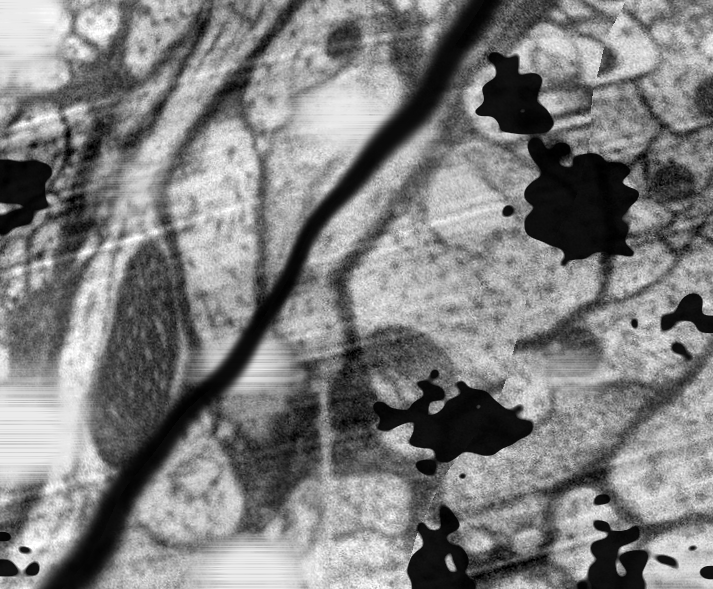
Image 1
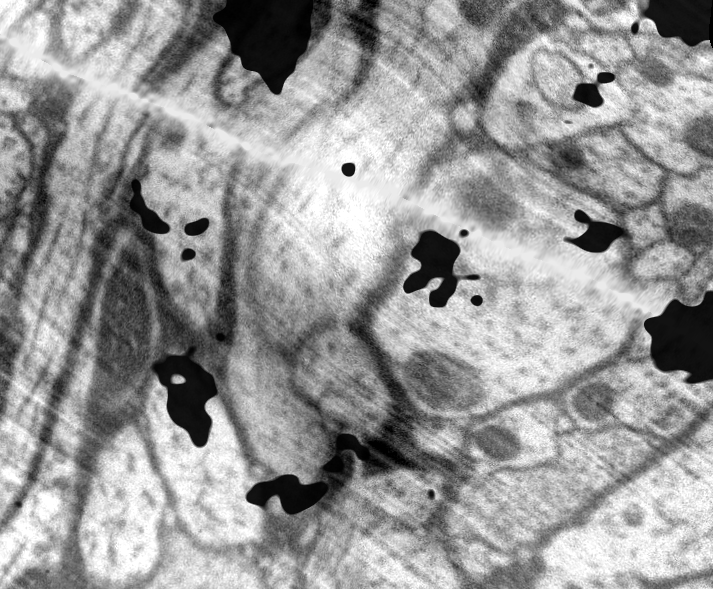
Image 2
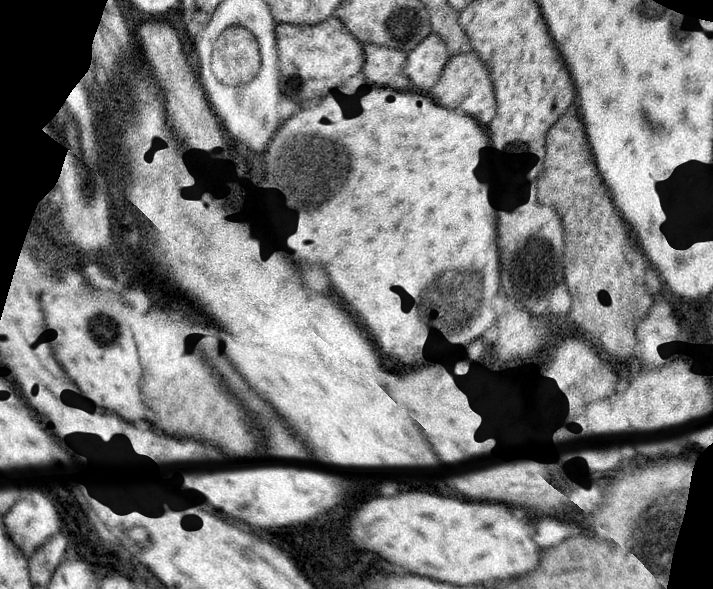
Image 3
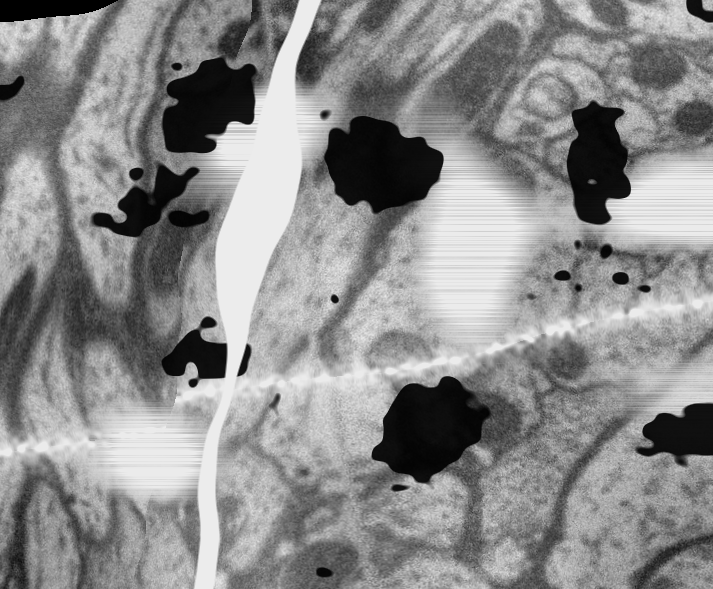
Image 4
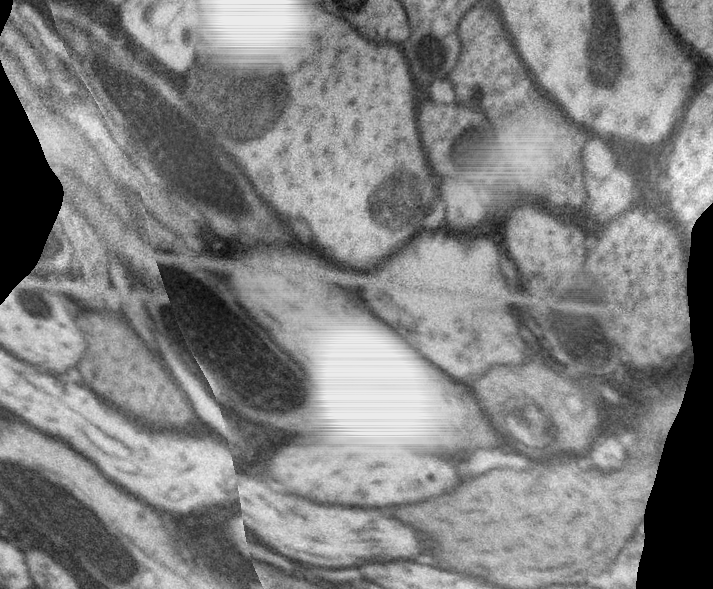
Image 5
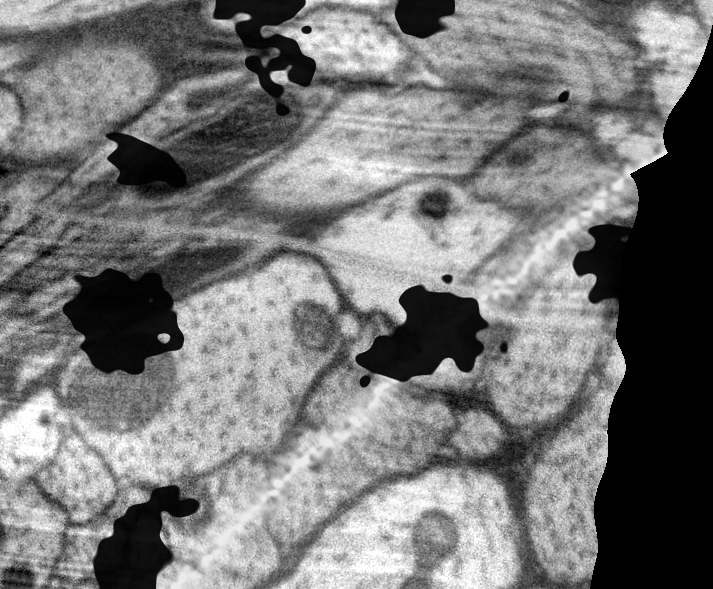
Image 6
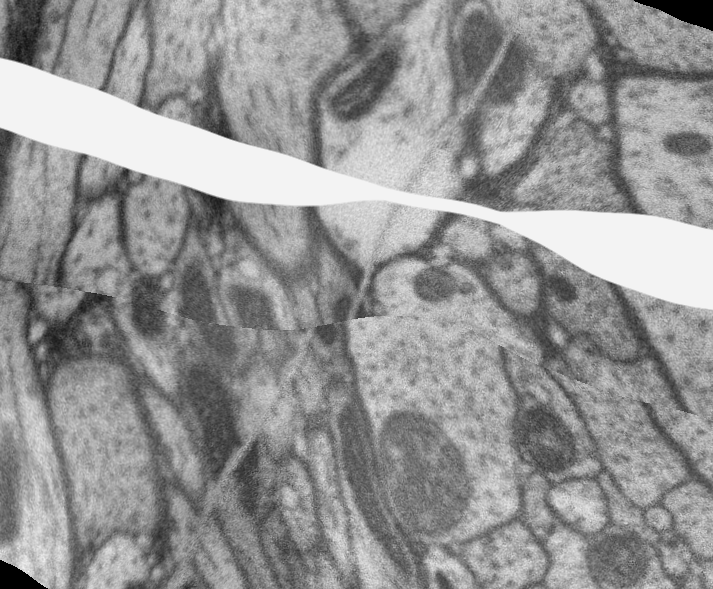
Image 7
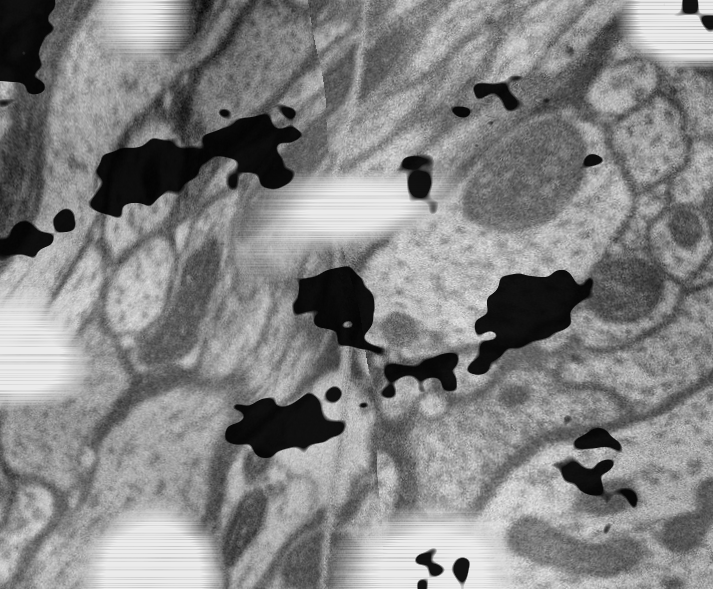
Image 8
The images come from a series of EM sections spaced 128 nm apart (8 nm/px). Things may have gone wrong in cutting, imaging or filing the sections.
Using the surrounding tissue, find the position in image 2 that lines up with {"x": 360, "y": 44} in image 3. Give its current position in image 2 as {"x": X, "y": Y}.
{"x": 657, "y": 195}

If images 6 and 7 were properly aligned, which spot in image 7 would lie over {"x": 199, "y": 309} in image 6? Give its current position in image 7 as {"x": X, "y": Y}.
{"x": 374, "y": 371}

